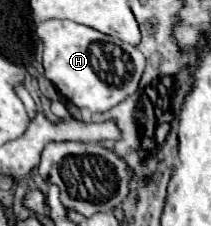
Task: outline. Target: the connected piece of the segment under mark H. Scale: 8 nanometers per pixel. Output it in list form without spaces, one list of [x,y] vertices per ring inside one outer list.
[[[63,19],[39,21],[36,35],[43,41],[45,77],[77,107],[87,107],[89,111],[107,111],[135,93],[139,87],[145,57],[137,47],[99,33],[87,25]]]

